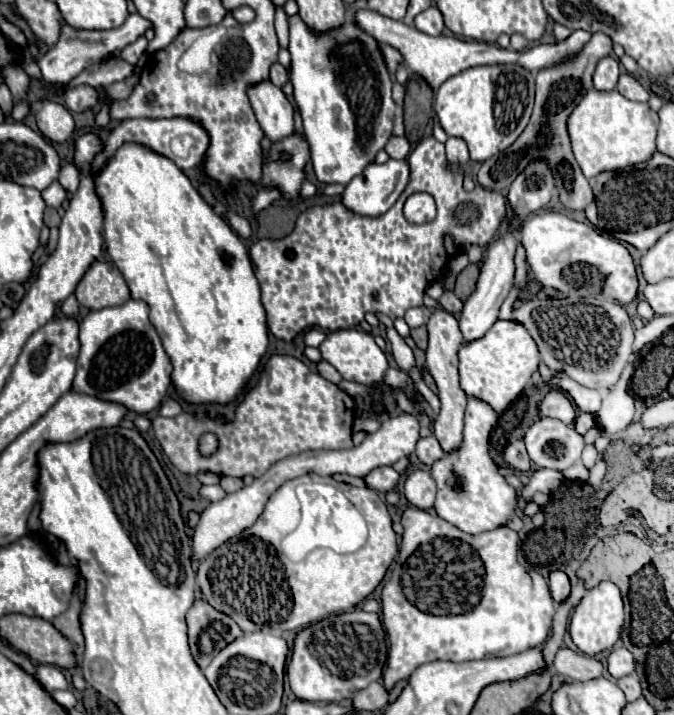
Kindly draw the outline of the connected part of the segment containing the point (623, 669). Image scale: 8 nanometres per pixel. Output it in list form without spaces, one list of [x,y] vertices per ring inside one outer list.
[[[622,646],[622,648],[614,648],[608,658],[606,658],[606,670],[610,672],[612,678],[622,678],[634,672],[634,658],[632,654]]]

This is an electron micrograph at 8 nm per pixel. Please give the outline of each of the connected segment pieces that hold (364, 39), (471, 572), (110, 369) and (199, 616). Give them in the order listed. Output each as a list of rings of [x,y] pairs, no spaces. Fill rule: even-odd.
[[[288,16],[290,26],[290,82],[294,86],[294,102],[300,110],[304,122],[304,134],[310,144],[310,156],[314,164],[316,178],[324,184],[348,184],[356,174],[360,174],[378,150],[382,150],[392,134],[392,120],[396,104],[392,100],[392,76],[386,68],[386,62],[380,52],[380,44],[356,26],[352,18],[348,18],[342,26],[328,30],[326,34],[314,34],[300,18]]]
[[[418,508],[404,510],[402,526],[400,556],[394,564],[392,578],[382,588],[382,624],[386,616],[384,630],[390,640],[388,666],[384,670],[386,688],[392,688],[398,680],[406,680],[424,662],[440,658],[450,662],[504,658],[538,648],[546,642],[552,626],[554,602],[548,582],[538,572],[530,574],[518,564],[518,534],[514,530],[502,526],[482,534],[466,534],[446,520]]]
[[[128,300],[120,306],[88,312],[80,322],[80,344],[80,370],[76,370],[72,392],[118,402],[136,414],[158,410],[170,386],[172,364],[158,332],[148,320],[146,302]]]
[[[196,600],[186,614],[188,622],[188,640],[196,664],[204,670],[212,658],[230,642],[240,638],[244,632],[228,616],[212,606],[206,606],[206,600]]]

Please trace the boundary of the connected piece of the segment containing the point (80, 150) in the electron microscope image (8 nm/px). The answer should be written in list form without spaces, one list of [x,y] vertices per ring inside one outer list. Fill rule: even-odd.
[[[84,134],[76,140],[76,164],[82,172],[86,172],[94,160],[94,156],[102,150],[102,142],[94,134]]]

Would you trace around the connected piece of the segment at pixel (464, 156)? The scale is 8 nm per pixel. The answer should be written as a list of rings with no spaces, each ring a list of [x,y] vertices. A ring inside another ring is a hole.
[[[448,138],[444,146],[446,146],[446,160],[448,160],[448,164],[460,164],[460,166],[464,166],[470,160],[468,158],[466,142],[462,138]]]

